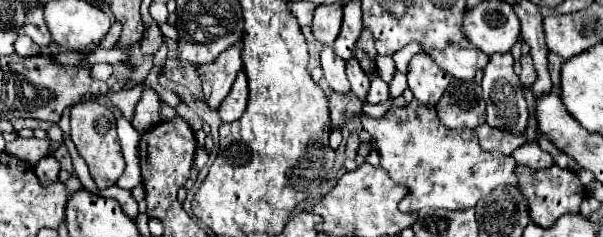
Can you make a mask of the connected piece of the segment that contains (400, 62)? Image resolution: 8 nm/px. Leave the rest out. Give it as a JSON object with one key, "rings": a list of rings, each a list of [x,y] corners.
{"rings":[[[408,43],[404,49],[400,49],[400,51],[394,55],[396,69],[398,69],[400,73],[404,73],[404,75],[406,75],[410,59],[412,59],[416,53],[420,53],[420,51],[422,51],[422,49],[420,49],[420,45],[418,45],[418,43]]]}

